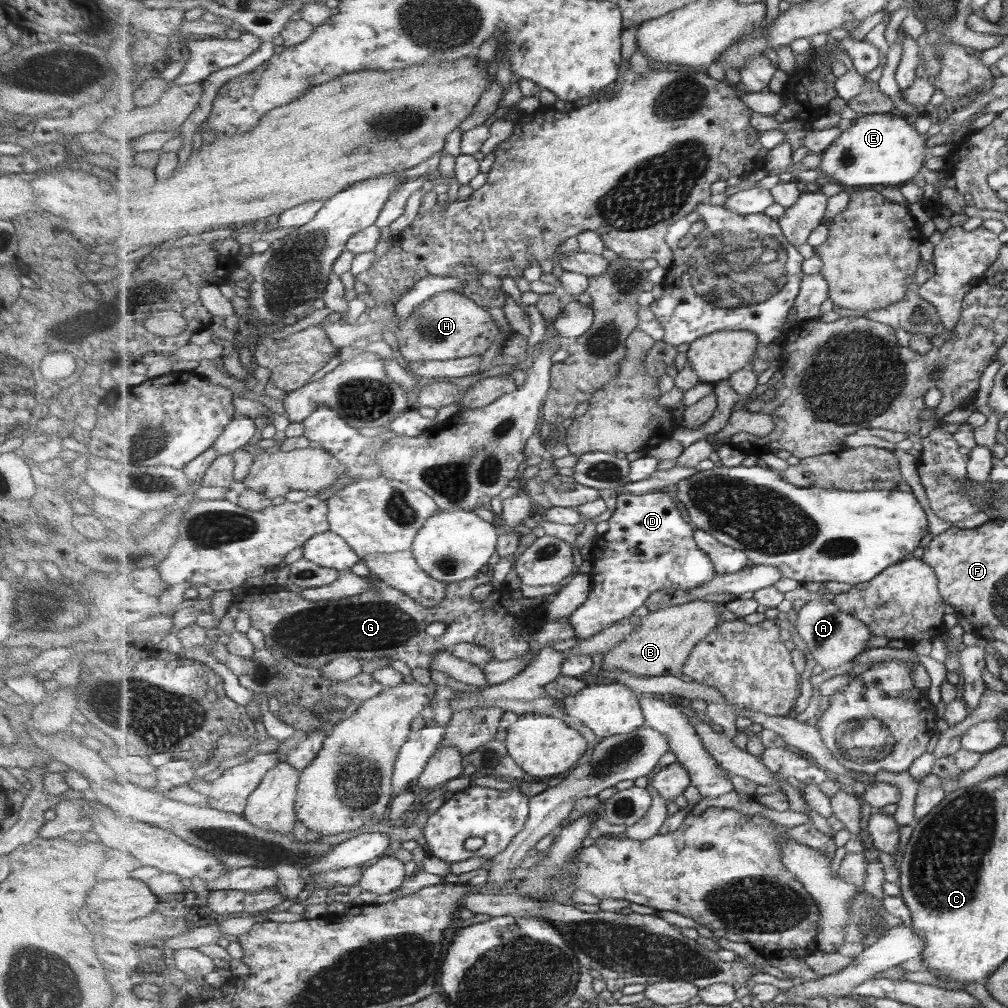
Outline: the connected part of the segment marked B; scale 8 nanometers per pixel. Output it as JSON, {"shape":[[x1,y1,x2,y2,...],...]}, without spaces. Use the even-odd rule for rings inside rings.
{"shape":[[705,600,650,611,640,618,639,627,627,641,619,643,617,647,603,655,601,670,619,669,650,677,683,675,685,663,691,656,692,650,708,638,723,620,727,620,727,617,729,615,726,609,719,612,713,602,705,602]]}

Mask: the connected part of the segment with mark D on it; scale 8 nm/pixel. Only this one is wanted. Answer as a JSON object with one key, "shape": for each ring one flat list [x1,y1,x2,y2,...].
{"shape":[[673,490,642,495,620,493,617,496,616,508,608,522,609,528,606,532,592,543,590,562,593,568,593,592,587,603,569,617,577,639,591,640,597,634,615,626,617,622,633,618,637,608,644,606,654,593,668,589,696,589,707,586,709,582,713,582,713,578,719,576,713,560,697,544,697,528,691,523,681,504,676,502]]}

